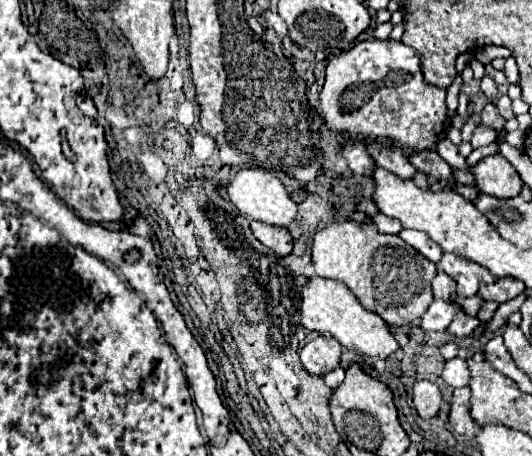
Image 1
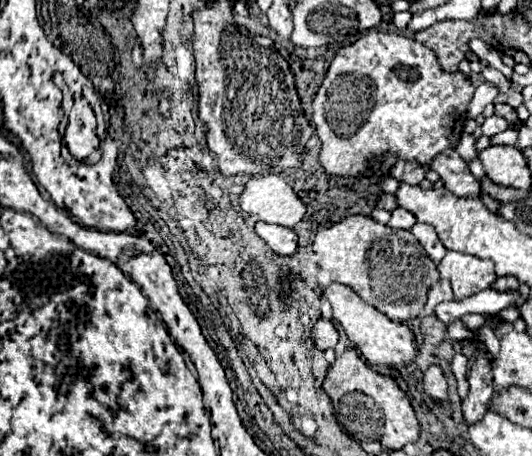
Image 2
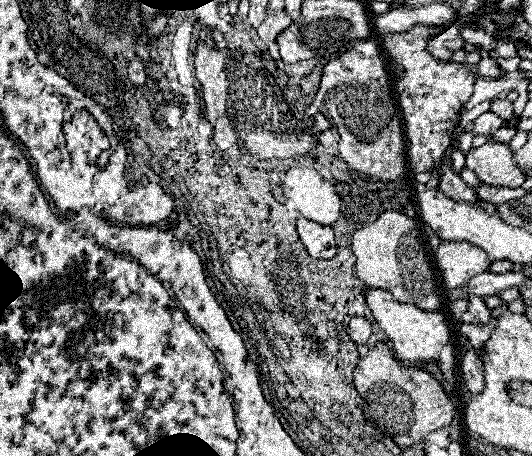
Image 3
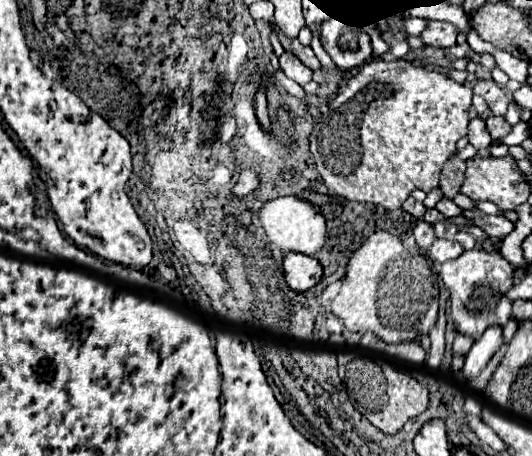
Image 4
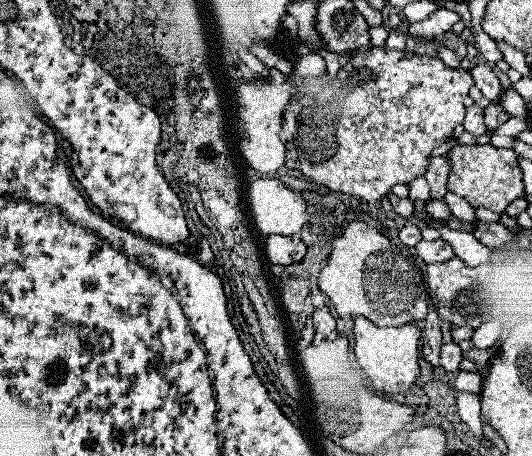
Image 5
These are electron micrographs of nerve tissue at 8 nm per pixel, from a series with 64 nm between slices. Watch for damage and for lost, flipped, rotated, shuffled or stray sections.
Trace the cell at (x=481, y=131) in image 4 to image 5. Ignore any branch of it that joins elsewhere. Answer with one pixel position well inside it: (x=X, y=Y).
(x=475, y=116)

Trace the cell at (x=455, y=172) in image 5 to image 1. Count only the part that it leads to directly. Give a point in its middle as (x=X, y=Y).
(x=494, y=175)

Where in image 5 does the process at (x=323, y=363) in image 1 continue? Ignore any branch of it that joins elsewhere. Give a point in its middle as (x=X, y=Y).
(x=324, y=323)

